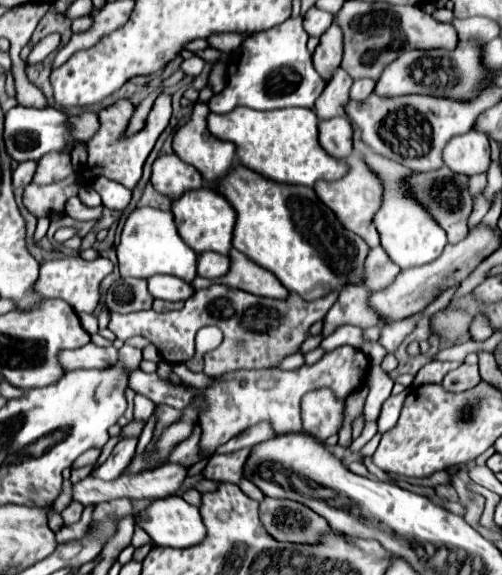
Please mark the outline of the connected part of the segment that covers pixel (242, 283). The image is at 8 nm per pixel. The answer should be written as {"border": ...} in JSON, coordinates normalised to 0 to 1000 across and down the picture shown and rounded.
{"border":[[[462,430],[454,447],[458,447],[458,468],[454,468],[454,475],[446,482],[434,482],[434,485],[390,482],[382,489],[386,503],[406,503],[406,499],[418,499],[422,492],[442,492],[442,496],[454,496],[454,499],[486,503],[486,506],[518,513],[518,517],[566,520],[574,513],[574,503],[566,503],[566,496],[534,468],[502,457],[474,433]]]}

